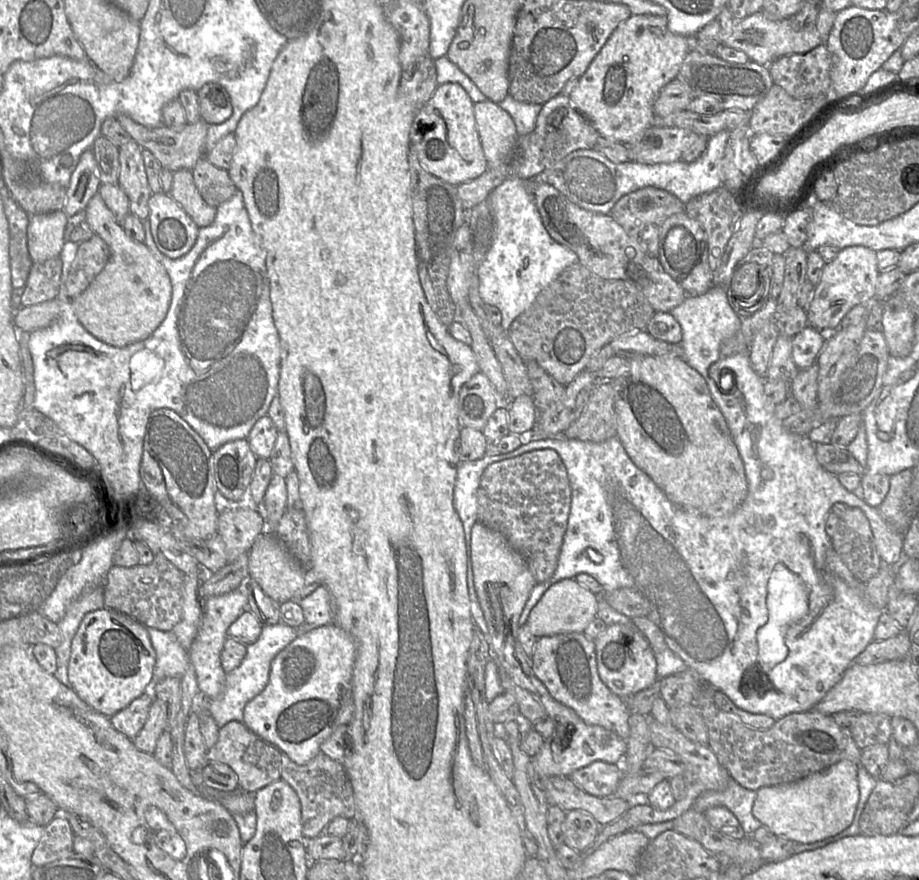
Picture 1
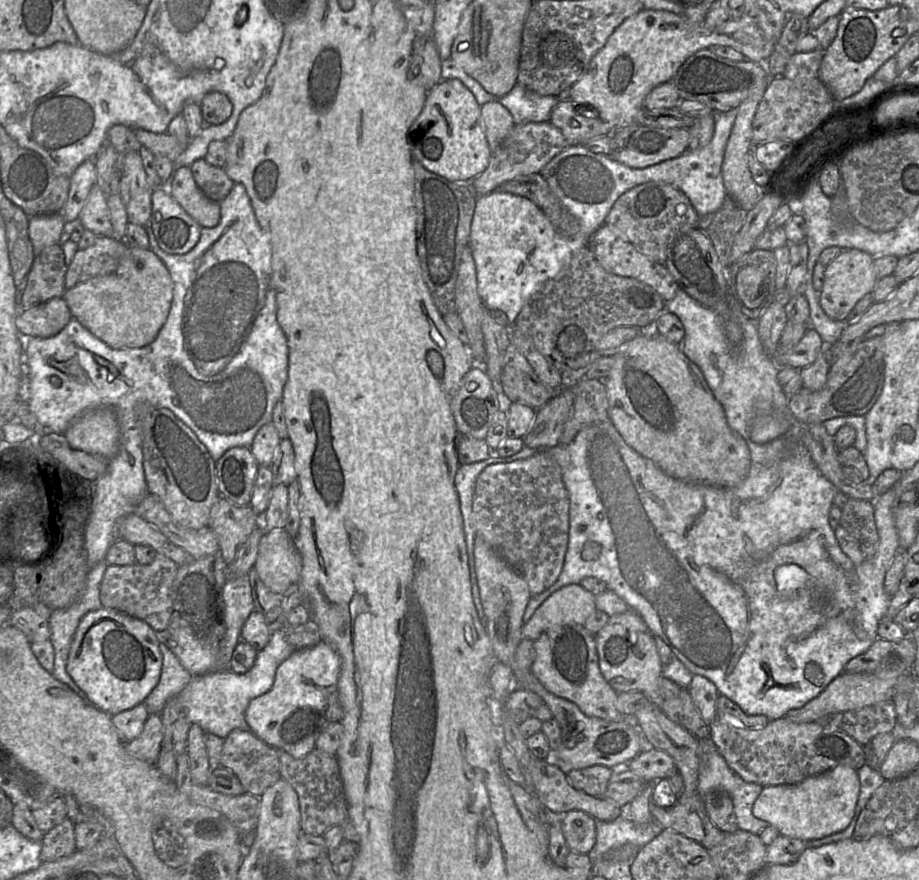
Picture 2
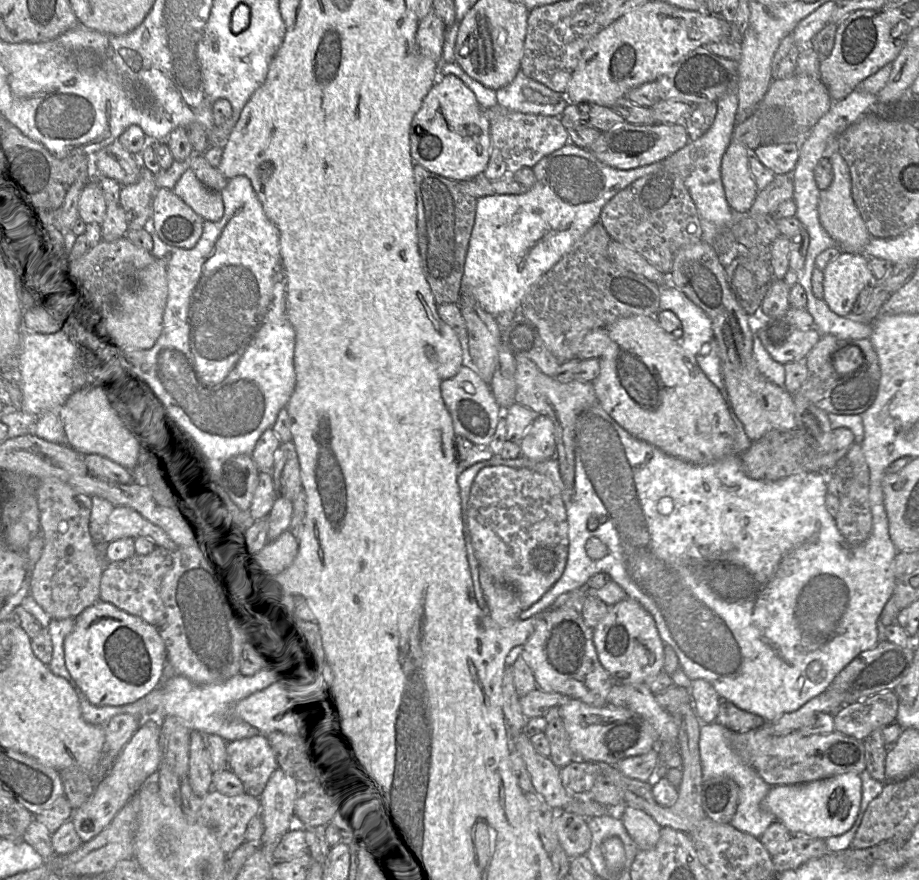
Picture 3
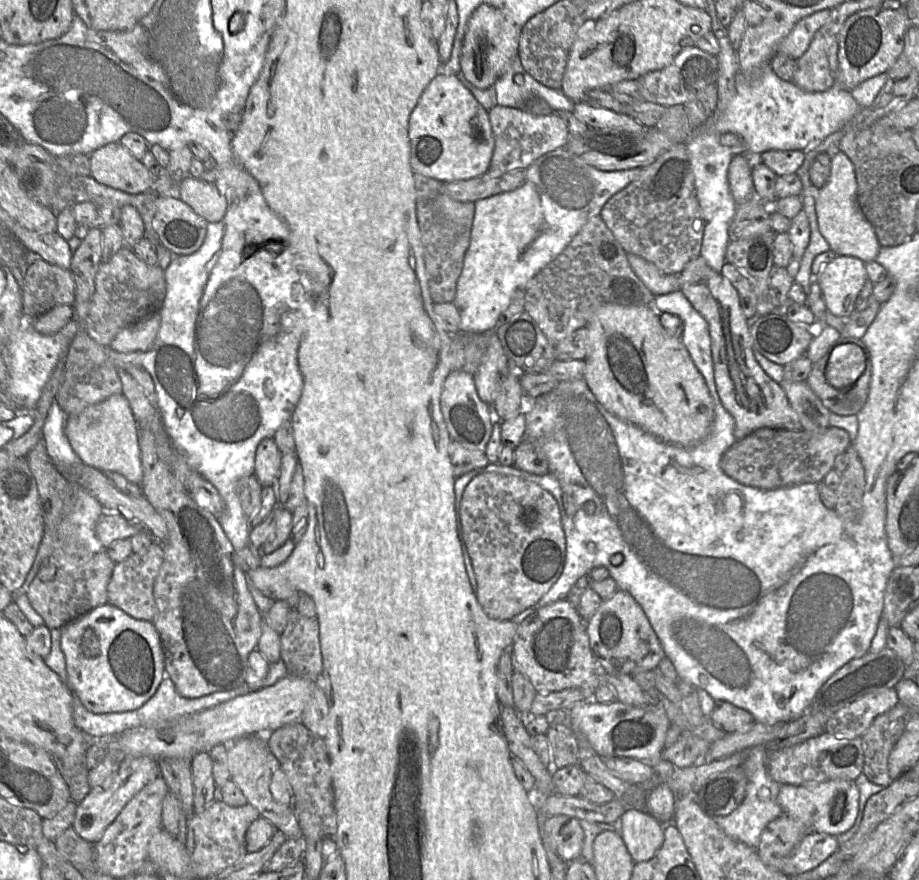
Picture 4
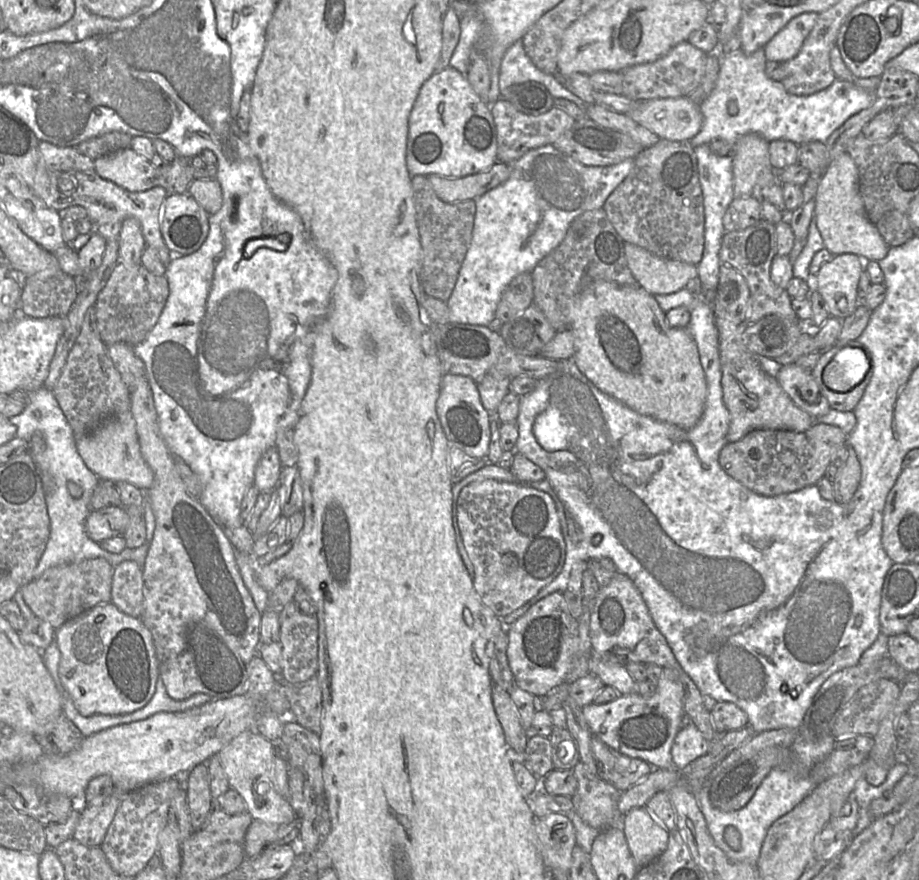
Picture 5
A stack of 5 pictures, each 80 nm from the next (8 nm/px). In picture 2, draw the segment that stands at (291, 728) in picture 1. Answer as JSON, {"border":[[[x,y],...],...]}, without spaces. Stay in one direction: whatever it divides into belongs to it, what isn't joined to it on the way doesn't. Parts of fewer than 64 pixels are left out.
{"border":[[[326,641],[294,651],[276,670],[272,688],[253,699],[245,710],[250,731],[277,750],[303,758],[316,748],[316,741],[330,722],[341,722],[344,712],[339,699],[341,659]]]}

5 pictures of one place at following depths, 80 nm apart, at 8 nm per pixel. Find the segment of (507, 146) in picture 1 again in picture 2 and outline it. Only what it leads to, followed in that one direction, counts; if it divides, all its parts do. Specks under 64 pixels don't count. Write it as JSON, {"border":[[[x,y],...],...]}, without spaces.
{"border":[[[493,100],[481,105],[481,118],[489,147],[494,151],[515,126],[513,117],[498,100]]]}

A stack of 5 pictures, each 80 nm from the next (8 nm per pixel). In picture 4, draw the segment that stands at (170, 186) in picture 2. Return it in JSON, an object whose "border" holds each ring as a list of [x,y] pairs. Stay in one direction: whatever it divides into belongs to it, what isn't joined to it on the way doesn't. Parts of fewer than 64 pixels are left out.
{"border":[[[188,176],[178,186],[178,197],[193,208],[207,222],[222,220],[227,210],[227,200],[215,183]]]}

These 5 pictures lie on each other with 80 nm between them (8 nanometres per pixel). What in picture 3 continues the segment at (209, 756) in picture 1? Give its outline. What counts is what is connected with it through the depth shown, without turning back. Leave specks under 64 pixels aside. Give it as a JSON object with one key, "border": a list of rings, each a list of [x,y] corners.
{"border":[[[263,734],[227,744],[227,765],[242,782],[247,794],[259,798],[278,762]]]}

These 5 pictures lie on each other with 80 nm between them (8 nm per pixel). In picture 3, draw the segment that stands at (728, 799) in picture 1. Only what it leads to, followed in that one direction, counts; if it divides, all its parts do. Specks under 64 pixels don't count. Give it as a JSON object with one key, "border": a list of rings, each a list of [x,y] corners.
{"border":[[[716,722],[701,725],[699,748],[702,778],[705,782],[713,778],[726,777],[737,784],[739,789],[738,807],[730,825],[741,832],[760,839],[766,829],[776,821],[773,814],[761,808],[761,801],[772,786],[766,783],[756,770],[734,751],[731,745],[733,733],[733,731]]]}

